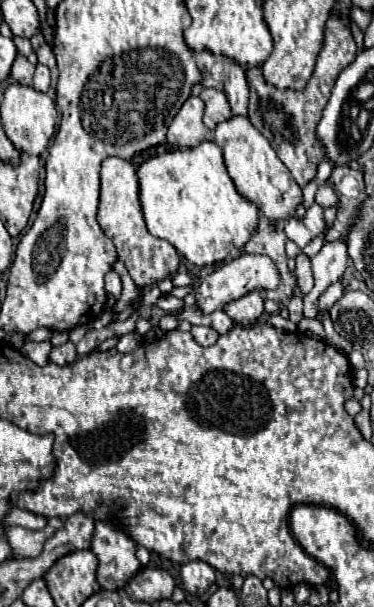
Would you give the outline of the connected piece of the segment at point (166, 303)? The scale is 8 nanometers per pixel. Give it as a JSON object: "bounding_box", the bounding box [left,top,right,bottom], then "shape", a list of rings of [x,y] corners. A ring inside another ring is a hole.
{"bounding_box":[157,295,183,313],"shape":[[[161,295],[159,301],[157,301],[157,307],[161,307],[161,309],[167,311],[167,313],[177,311],[181,305],[183,305],[183,301],[177,299],[177,297],[173,297],[173,295]]]}

